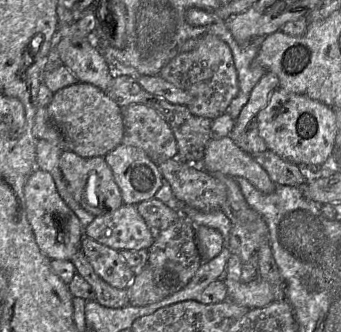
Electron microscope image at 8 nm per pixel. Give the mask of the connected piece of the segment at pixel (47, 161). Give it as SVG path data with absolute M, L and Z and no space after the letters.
M39 139L36 152L37 169L47 171L53 176L57 190L85 228L96 217L85 211L74 199L71 188L69 187L59 166L59 159L63 148L65 147L57 146L46 139Z

